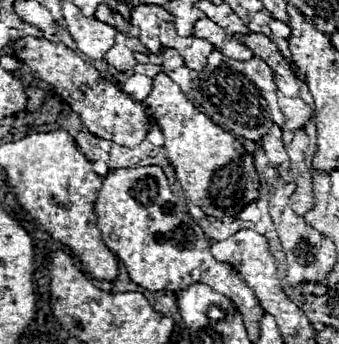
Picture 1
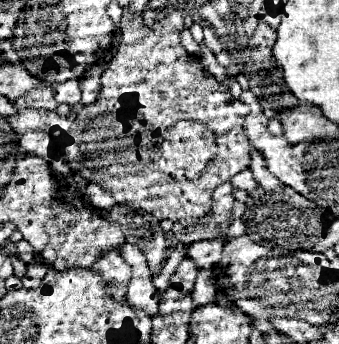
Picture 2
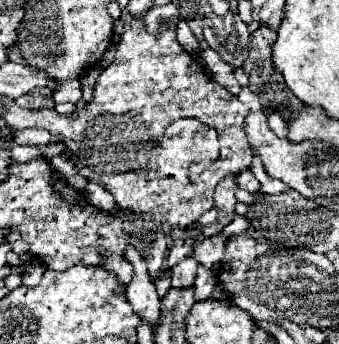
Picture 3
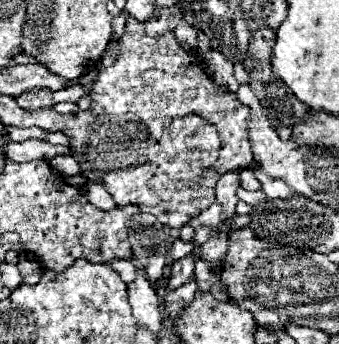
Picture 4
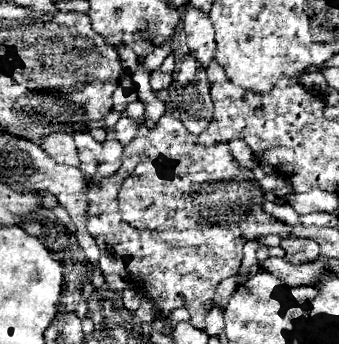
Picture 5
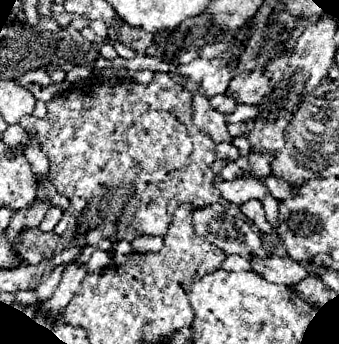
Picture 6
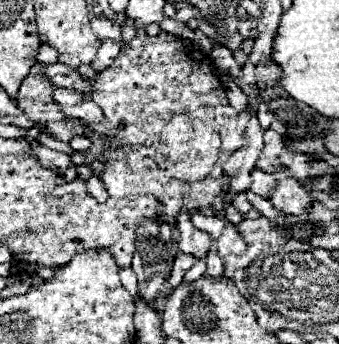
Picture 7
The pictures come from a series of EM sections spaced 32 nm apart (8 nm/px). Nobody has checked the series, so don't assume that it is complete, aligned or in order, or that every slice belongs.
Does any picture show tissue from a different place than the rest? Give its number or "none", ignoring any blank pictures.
1

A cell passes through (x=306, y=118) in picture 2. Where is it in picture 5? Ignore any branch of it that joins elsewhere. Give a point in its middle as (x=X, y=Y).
(x=0, y=200)

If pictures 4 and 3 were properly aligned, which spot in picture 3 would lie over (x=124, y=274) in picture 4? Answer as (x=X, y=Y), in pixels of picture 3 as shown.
(x=124, y=274)

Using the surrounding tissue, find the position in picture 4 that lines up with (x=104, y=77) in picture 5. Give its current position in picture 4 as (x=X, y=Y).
(x=239, y=264)

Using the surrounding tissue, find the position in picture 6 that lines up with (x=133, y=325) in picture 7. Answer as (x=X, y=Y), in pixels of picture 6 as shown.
(x=279, y=285)

